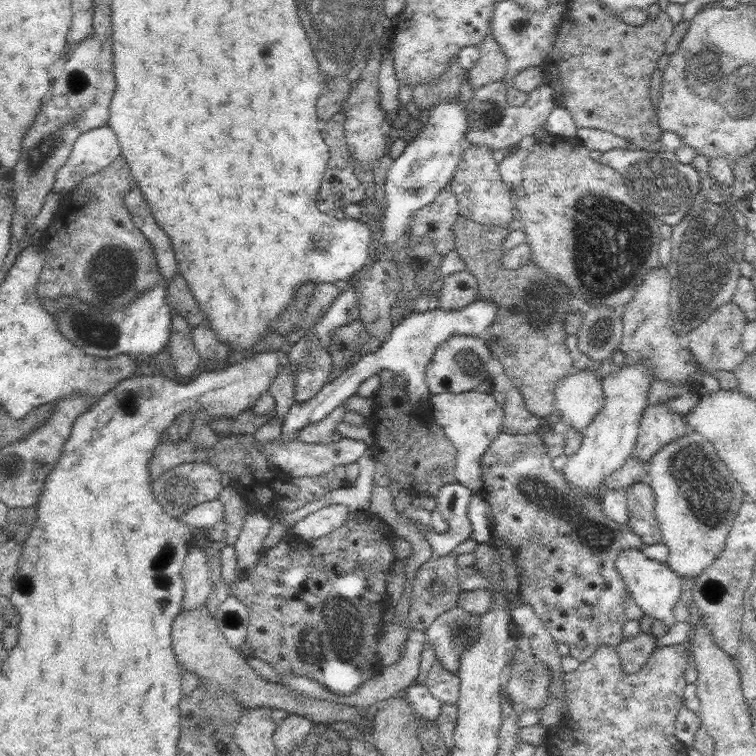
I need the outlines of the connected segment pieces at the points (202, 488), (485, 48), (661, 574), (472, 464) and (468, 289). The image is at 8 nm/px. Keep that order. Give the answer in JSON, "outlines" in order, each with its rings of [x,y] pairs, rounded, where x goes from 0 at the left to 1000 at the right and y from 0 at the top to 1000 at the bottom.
{"outlines":[[[[255,611],[255,614],[237,614],[234,619],[226,619],[218,627],[208,630],[200,638],[200,648],[202,648],[202,656],[205,656],[208,667],[210,667],[210,672],[218,680],[224,680],[226,685],[231,685],[234,690],[242,690],[242,683],[255,669],[287,661],[290,651],[295,648],[292,627],[287,622],[290,619],[282,619],[276,611]]],[[[644,42],[644,50],[634,61],[631,85],[623,93],[618,93],[623,116],[631,122],[636,114],[663,106],[668,101],[668,87],[671,87],[671,74],[660,66],[649,42]]],[[[840,725],[821,730],[813,741],[813,751],[819,754],[819,762],[827,772],[832,791],[851,807],[851,812],[864,820],[877,820],[882,828],[888,828],[890,825],[888,807],[890,807],[893,794],[901,791],[903,765],[896,762],[882,746],[869,743],[869,741],[858,741],[848,733],[848,728],[840,728]]],[[[620,516],[610,521],[578,521],[567,524],[565,534],[570,537],[573,556],[589,571],[591,582],[602,590],[602,635],[623,653],[639,648],[639,630],[636,630],[636,603],[644,598],[647,587],[663,571],[663,558],[668,553],[663,526],[655,519]]],[[[602,360],[594,362],[586,370],[583,386],[581,386],[581,405],[578,410],[607,410],[620,399],[631,397],[631,368],[626,368],[620,360]]]]}

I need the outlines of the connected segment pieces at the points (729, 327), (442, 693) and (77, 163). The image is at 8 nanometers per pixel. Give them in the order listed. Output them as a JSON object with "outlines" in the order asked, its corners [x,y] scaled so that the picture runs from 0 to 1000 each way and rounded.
{"outlines":[[[[962,399],[954,407],[948,407],[940,418],[935,418],[933,426],[927,426],[922,434],[917,434],[909,444],[906,444],[906,460],[914,463],[917,474],[925,479],[925,484],[930,484],[935,492],[946,495],[951,489],[962,489],[962,492],[972,492],[972,487],[985,476],[985,466],[980,460],[980,442],[983,442],[983,431],[988,429],[988,421],[983,415],[983,410],[972,402],[972,399]]],[[[578,870],[562,897],[562,907],[583,931],[604,931],[607,926],[607,894],[589,886]]],[[[144,164],[110,175],[99,185],[89,214],[75,225],[67,254],[91,257],[112,233],[139,225],[155,206],[160,206],[160,196]]]]}

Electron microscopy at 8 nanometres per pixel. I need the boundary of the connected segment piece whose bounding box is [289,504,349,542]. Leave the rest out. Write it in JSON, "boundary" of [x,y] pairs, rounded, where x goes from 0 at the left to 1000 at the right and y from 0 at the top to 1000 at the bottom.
{"boundary":[[[451,667],[430,669],[414,680],[406,680],[401,688],[396,688],[390,696],[385,696],[382,709],[396,712],[396,714],[409,714],[409,717],[422,714],[422,712],[433,709],[435,704],[440,704],[443,698],[454,696],[459,683],[462,683],[462,677]]]}

